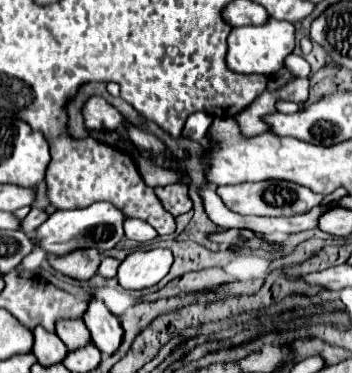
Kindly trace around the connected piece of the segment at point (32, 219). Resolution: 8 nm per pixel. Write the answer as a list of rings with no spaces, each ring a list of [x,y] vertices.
[[[32,208],[32,212],[22,220],[22,230],[24,230],[28,236],[34,236],[34,230],[38,230],[38,226],[40,226],[42,222],[46,222],[46,216],[50,216],[46,210]]]

